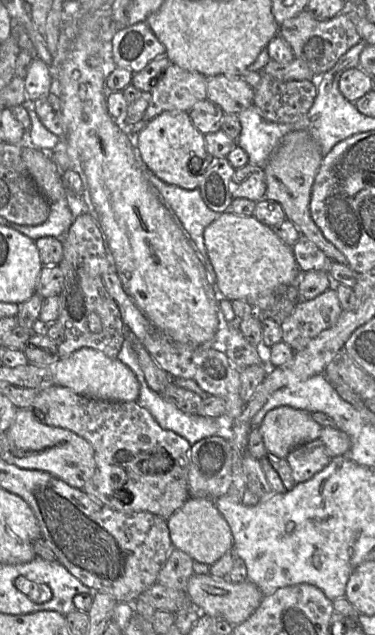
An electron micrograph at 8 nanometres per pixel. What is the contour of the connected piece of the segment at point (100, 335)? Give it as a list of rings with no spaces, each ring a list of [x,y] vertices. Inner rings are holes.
[[[63,243],[63,258],[58,264],[64,274],[60,297],[58,321],[63,326],[63,339],[58,344],[58,357],[66,358],[74,351],[89,347],[101,351],[107,357],[115,359],[126,337],[126,327],[116,302],[107,292],[102,276],[91,276],[80,262],[74,248]],[[96,313],[101,319],[102,329],[93,333],[88,327],[88,316]]]

